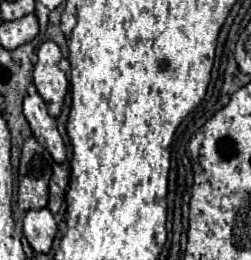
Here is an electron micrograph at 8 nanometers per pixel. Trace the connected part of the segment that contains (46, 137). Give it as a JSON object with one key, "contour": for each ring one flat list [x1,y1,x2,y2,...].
{"contour":[[32,94,24,98,24,116,34,132,34,138,38,138,42,146,46,146,46,150,52,154,52,160,56,164,64,164,66,162,64,140,58,132,56,120,48,114,46,104,40,98,40,94]]}

